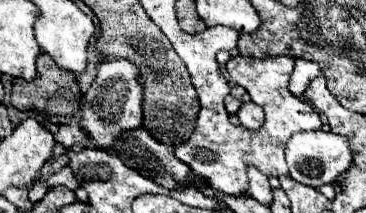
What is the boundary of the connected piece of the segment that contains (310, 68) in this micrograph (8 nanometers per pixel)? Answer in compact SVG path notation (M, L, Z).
M296 60L294 72L290 76L290 90L295 96L303 94L310 86L310 82L320 74L320 68L314 62L306 62L306 60Z

